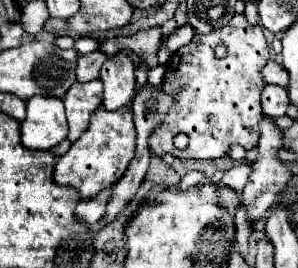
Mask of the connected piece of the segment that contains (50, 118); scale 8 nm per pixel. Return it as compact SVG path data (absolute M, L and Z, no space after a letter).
M32 96L26 104L28 104L28 116L20 126L22 144L30 150L50 150L56 144L60 144L68 134L68 122L62 100L56 96Z

